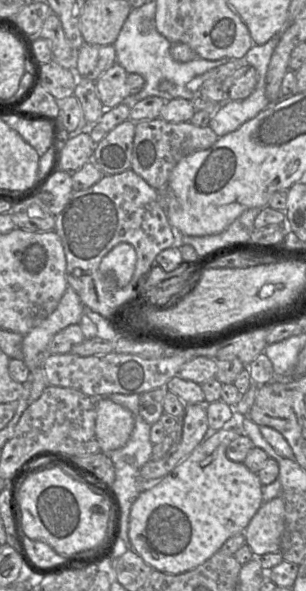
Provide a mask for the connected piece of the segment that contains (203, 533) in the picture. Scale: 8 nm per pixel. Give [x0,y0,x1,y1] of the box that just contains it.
[128,422,263,575]

